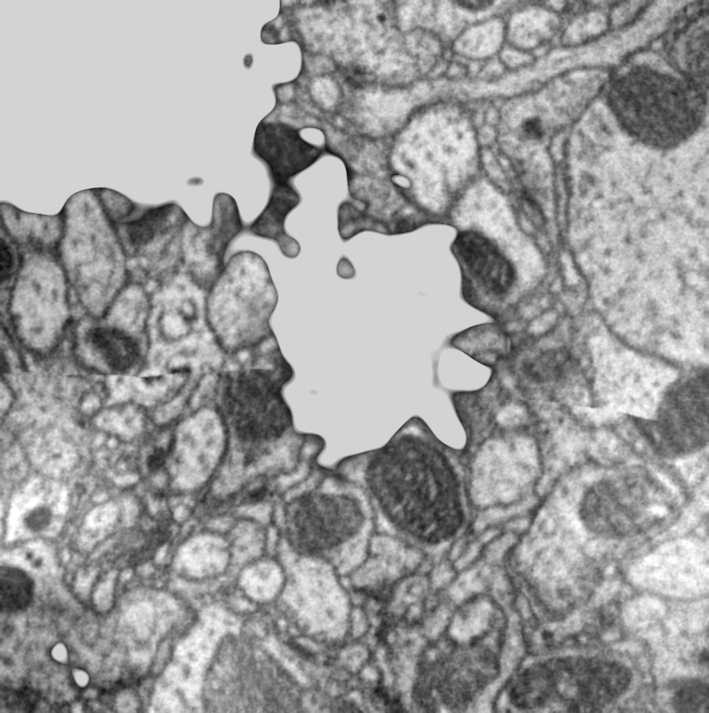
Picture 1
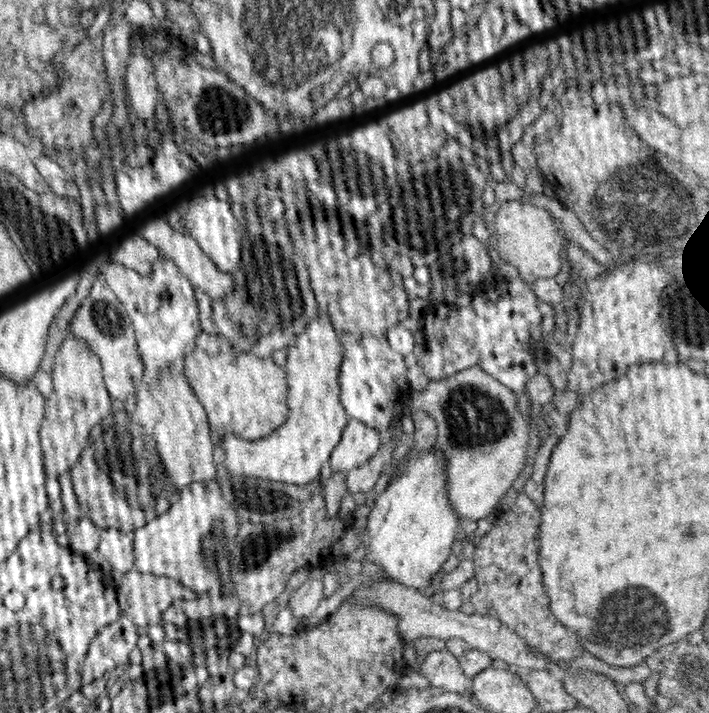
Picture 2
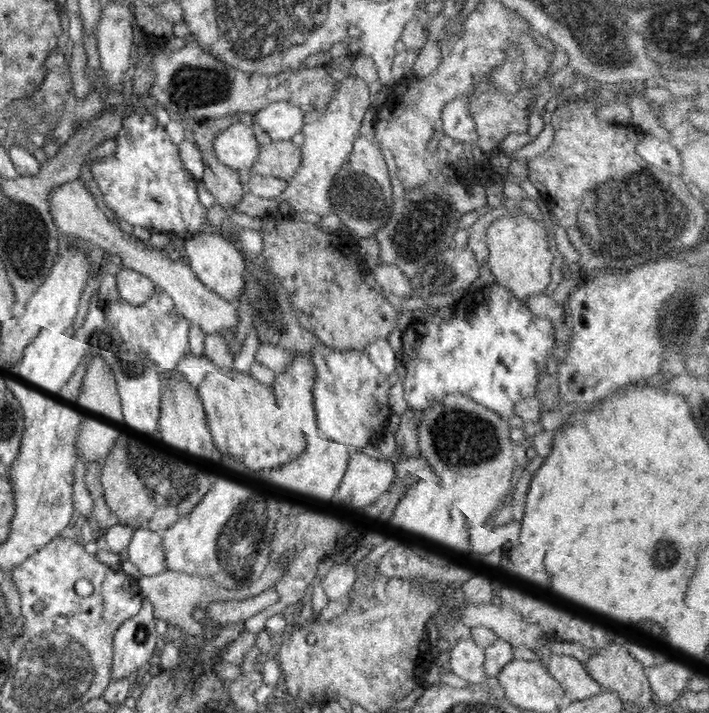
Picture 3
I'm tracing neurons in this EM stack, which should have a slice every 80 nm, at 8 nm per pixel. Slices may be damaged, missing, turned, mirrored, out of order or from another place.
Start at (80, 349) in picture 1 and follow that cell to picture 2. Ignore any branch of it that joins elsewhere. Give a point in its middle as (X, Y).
(103, 323)

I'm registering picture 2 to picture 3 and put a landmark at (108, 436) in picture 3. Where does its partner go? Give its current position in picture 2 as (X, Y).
(77, 429)

